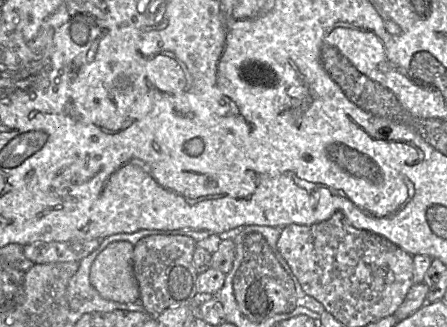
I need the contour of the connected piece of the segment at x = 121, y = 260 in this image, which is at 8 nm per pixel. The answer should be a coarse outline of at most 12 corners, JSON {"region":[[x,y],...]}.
{"region":[[128,241],[92,263],[89,280],[104,299],[138,301]]}

